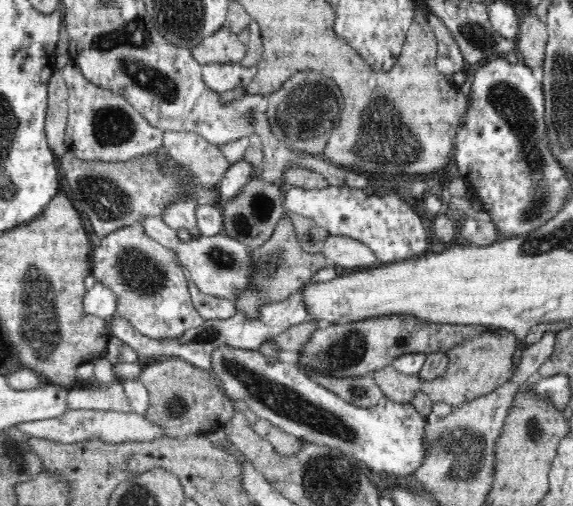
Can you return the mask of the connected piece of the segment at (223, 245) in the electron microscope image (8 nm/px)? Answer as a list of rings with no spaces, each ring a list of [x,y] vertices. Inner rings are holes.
[[[144,215],[139,223],[146,230],[148,237],[152,237],[166,249],[177,253],[179,263],[187,269],[189,278],[202,293],[214,298],[226,298],[235,303],[237,295],[247,290],[247,285],[251,284],[253,261],[249,253],[252,252],[252,248],[228,237],[225,232],[210,237],[204,235],[200,239],[184,242],[176,236],[176,230],[160,218]]]

